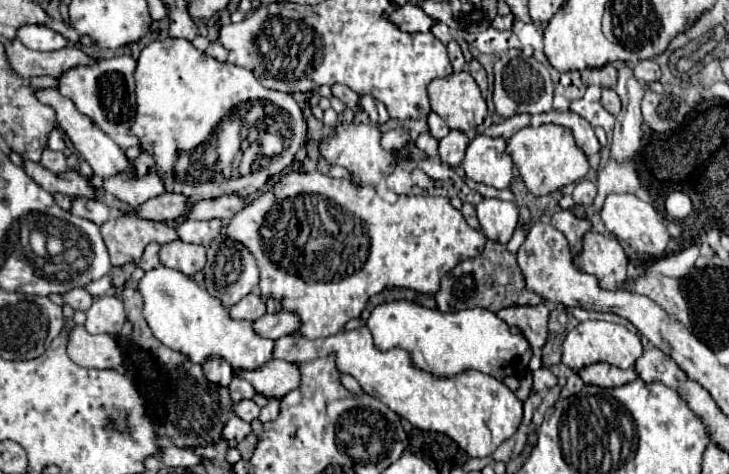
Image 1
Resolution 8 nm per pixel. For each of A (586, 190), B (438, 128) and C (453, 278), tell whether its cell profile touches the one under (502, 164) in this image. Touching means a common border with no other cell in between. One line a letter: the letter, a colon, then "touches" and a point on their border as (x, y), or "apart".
A: apart
B: apart
C: apart

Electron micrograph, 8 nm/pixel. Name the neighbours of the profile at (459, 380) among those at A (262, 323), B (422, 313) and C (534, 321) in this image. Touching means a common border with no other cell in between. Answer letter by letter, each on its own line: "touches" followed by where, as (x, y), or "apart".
A: touches (287, 334)
B: touches (423, 368)
C: apart

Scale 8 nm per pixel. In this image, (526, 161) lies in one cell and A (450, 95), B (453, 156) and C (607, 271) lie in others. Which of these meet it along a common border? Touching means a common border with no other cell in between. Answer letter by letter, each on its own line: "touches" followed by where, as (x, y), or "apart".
A: apart
B: apart
C: apart

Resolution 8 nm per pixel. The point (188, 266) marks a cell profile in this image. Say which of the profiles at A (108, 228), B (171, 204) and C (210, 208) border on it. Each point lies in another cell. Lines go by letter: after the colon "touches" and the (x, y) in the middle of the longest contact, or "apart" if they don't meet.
A: touches (169, 242)
B: apart
C: apart

